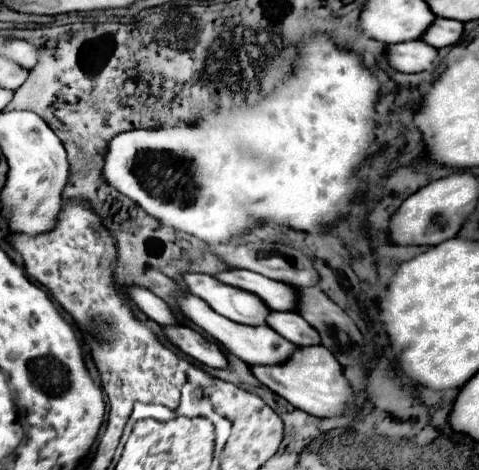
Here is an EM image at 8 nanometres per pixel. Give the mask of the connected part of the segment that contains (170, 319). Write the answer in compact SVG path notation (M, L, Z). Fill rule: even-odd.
M129 288L127 294L157 324L161 324L161 326L177 326L179 324L173 310L159 296L151 294L147 288Z

